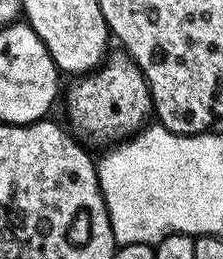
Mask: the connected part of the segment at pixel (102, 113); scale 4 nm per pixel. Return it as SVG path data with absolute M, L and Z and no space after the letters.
M124 53L110 54L96 71L74 78L70 83L73 84L66 95L64 92L63 103L65 99L65 111L69 114L68 126L82 140L90 139L93 143L113 145L122 137L136 135L150 122L153 98L149 86L143 73Z

